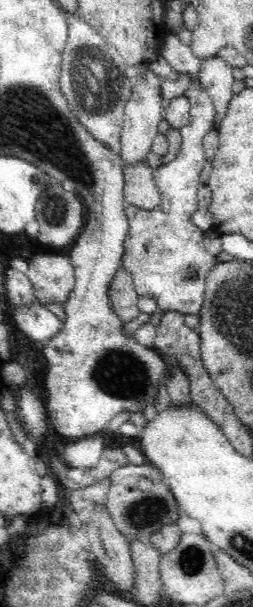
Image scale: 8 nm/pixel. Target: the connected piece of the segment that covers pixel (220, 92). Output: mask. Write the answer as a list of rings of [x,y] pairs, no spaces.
[[[209,58],[203,62],[203,68],[199,72],[199,80],[203,86],[203,92],[213,102],[217,116],[215,116],[215,128],[221,130],[223,118],[229,110],[229,104],[233,100],[233,84],[237,82],[233,68],[223,62],[221,58]]]

